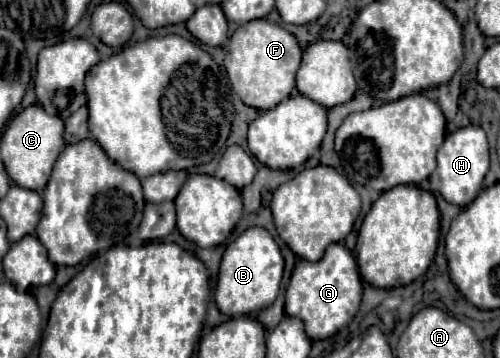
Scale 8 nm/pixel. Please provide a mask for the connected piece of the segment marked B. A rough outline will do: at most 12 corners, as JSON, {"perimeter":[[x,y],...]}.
{"perimeter":[[264,227],[224,251],[214,293],[232,317],[274,303],[284,259]]}

